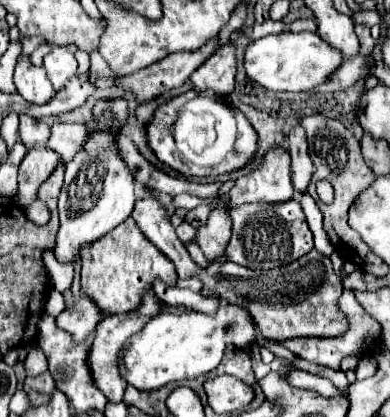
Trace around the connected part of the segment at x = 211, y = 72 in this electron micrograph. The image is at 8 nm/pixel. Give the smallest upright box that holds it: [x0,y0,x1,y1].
[190,45,236,95]

